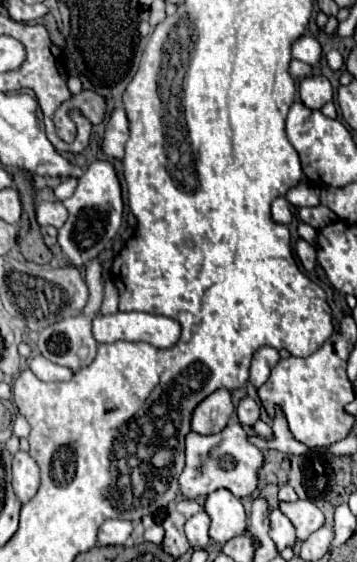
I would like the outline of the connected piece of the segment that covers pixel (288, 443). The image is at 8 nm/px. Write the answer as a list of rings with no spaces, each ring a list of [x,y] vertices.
[[[277,411],[275,421],[273,421],[273,439],[271,441],[261,439],[256,435],[249,436],[248,440],[261,450],[277,449],[277,451],[287,453],[287,455],[307,455],[309,453],[309,447],[291,435],[287,421],[283,419],[283,415],[279,411]]]

